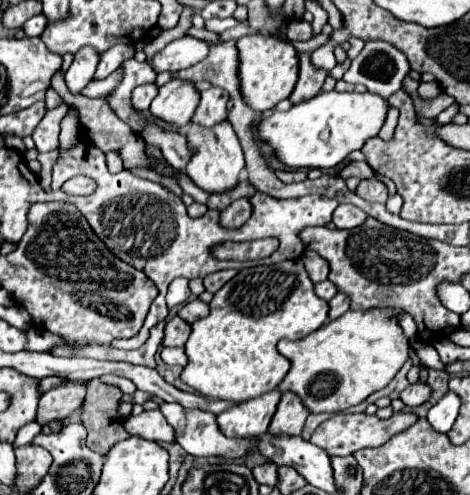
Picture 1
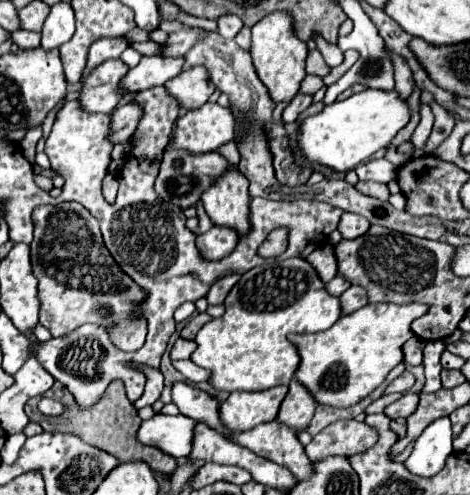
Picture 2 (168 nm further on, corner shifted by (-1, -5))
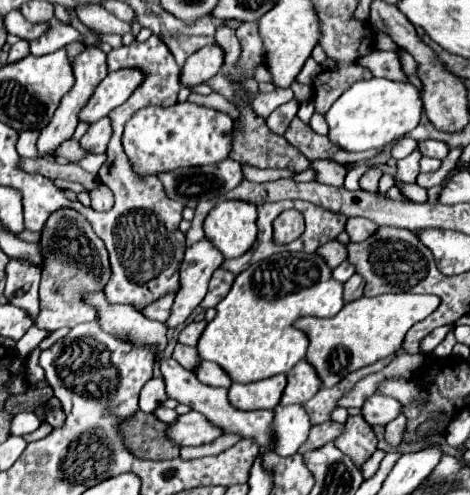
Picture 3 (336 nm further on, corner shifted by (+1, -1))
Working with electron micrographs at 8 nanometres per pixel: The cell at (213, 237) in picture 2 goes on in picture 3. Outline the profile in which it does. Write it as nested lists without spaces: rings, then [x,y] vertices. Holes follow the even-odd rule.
[[[200,240],[190,246],[184,254],[180,266],[180,290],[170,310],[170,318],[166,320],[168,328],[176,328],[182,324],[192,310],[202,302],[208,290],[208,282],[212,272],[224,262],[220,252],[208,244],[208,240]]]

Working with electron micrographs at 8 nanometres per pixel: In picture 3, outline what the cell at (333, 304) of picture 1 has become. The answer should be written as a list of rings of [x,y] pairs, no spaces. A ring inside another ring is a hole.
[[[354,274],[346,284],[344,284],[344,302],[358,300],[364,292],[364,278],[360,274]]]

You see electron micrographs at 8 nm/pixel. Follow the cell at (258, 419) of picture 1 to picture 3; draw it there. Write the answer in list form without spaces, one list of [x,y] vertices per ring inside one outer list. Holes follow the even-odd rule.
[[[286,374],[272,376],[268,380],[258,380],[252,384],[234,382],[228,390],[230,402],[240,410],[262,410],[274,408],[286,388]]]

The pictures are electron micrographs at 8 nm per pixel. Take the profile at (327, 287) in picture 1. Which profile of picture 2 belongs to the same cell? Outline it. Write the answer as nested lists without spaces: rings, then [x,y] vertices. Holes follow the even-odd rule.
[[[334,276],[328,284],[326,284],[326,290],[328,290],[328,294],[332,294],[332,296],[340,296],[344,290],[348,290],[350,288],[350,282],[348,280],[342,280],[340,276]]]

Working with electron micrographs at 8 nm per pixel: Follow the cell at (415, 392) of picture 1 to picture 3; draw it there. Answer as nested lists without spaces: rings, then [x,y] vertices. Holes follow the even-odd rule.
[[[374,394],[370,396],[364,406],[360,408],[360,416],[370,424],[370,426],[386,426],[400,414],[400,404],[388,396]]]

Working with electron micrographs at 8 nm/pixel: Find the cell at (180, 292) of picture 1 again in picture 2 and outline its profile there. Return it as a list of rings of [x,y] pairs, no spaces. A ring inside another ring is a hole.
[[[184,302],[184,304],[180,304],[180,306],[176,308],[176,312],[174,312],[174,320],[176,320],[176,322],[184,322],[186,318],[190,318],[190,316],[194,314],[194,310],[196,310],[194,302]]]

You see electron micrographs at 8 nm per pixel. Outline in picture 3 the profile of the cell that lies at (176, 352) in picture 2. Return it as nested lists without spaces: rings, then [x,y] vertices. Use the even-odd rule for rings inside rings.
[[[176,344],[172,358],[174,358],[178,364],[182,364],[186,370],[194,370],[194,368],[198,368],[198,364],[202,362],[200,356],[198,356],[198,350],[196,350],[194,346],[184,346],[184,344]]]

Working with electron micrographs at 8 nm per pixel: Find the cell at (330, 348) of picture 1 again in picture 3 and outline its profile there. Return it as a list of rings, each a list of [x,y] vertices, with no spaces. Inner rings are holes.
[[[382,294],[376,298],[362,296],[356,302],[348,302],[332,318],[304,316],[296,320],[294,326],[304,330],[310,338],[306,360],[316,368],[324,386],[334,386],[346,374],[394,354],[400,348],[406,332],[416,322],[422,322],[428,314],[432,314],[438,304],[440,298],[432,294]]]

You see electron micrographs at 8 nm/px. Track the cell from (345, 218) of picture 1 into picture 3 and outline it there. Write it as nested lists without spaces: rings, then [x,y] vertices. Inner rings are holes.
[[[348,218],[346,222],[346,232],[350,236],[350,242],[362,242],[368,240],[372,234],[376,234],[378,226],[372,224],[372,220],[364,218]]]

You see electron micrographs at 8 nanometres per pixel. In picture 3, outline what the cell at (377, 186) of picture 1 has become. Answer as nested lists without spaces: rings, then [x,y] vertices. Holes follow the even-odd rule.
[[[368,168],[362,178],[360,178],[360,188],[362,190],[368,190],[368,192],[378,192],[378,180],[382,176],[382,170],[380,168]]]

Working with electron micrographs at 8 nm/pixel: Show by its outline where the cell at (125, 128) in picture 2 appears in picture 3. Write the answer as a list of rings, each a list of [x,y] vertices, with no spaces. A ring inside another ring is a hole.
[[[104,118],[104,120],[98,120],[96,124],[90,124],[86,134],[78,142],[88,154],[102,154],[102,152],[106,152],[110,134],[112,134],[110,120]]]

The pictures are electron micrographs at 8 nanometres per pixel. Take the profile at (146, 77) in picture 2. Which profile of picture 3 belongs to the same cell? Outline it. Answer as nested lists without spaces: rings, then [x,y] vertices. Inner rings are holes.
[[[118,70],[110,72],[94,90],[88,104],[80,110],[78,120],[94,124],[100,118],[108,116],[108,112],[120,104],[124,104],[130,94],[140,86],[144,74],[140,70]]]

